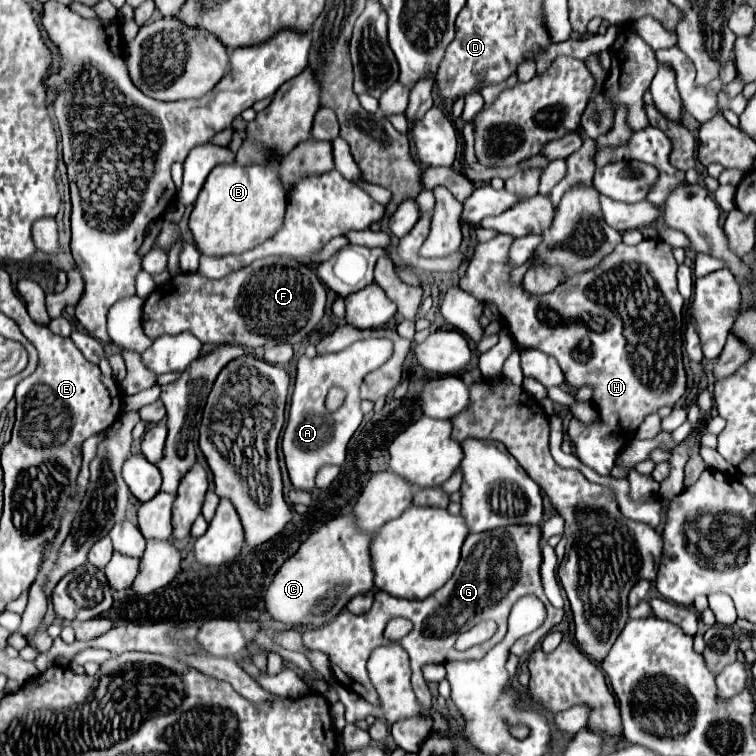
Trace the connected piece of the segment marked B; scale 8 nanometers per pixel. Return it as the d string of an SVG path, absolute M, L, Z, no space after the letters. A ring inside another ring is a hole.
M237 162L215 166L195 200L189 216L189 228L195 236L197 248L207 256L241 254L255 244L271 238L283 222L285 188L281 176L269 164L241 166Z

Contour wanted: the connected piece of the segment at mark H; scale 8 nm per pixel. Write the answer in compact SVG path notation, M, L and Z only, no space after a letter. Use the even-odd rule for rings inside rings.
M497 234L487 242L479 242L459 286L481 302L491 300L497 304L517 346L537 348L553 356L571 386L579 388L583 384L591 384L595 388L593 406L599 412L599 420L591 426L583 426L573 418L569 424L569 438L575 446L577 458L597 474L605 476L615 466L619 452L635 436L641 420L647 414L657 412L661 406L673 406L685 392L685 370L681 360L683 298L677 290L677 262L673 258L673 246L663 240L643 240L637 246L617 246L601 264L573 276L571 284L563 284L543 296L529 296L521 286L515 288L509 284L511 268L507 266L507 250L511 242L513 236L507 234ZM655 284L659 284L659 292L663 292L663 300L667 300L667 308L671 308L671 320L675 320L675 328L671 328L671 332L655 332Z

